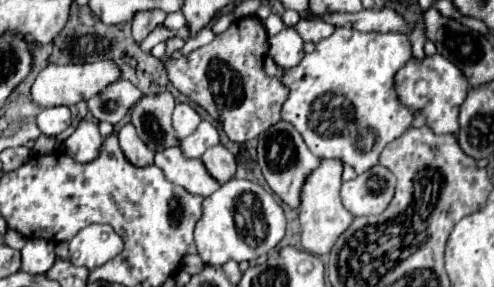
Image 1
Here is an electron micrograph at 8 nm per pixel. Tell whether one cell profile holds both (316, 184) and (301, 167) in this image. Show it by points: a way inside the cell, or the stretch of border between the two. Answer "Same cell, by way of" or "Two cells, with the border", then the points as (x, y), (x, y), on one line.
Two cells, with the border (298, 210), (300, 209), (304, 184), (308, 176), (311, 176), (311, 173), (320, 167), (321, 159)

